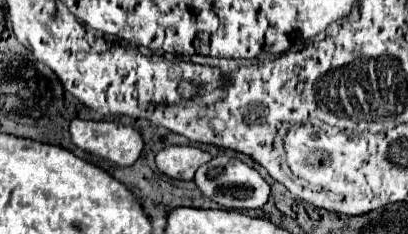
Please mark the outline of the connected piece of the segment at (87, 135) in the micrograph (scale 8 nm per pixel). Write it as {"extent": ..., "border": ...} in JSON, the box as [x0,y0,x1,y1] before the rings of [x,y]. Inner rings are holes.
{"extent":[71,120,143,166],"border":[[[73,120],[71,122],[73,142],[99,158],[105,158],[117,166],[131,166],[143,152],[143,138],[133,126],[119,122],[93,122]]]}

